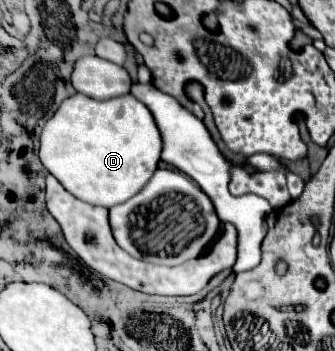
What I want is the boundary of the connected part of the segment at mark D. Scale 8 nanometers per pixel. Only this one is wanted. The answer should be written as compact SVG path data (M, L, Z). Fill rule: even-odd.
M73 94L45 122L39 142L39 160L49 174L75 198L105 208L135 196L153 176L161 154L157 124L147 106L131 94L101 102Z

